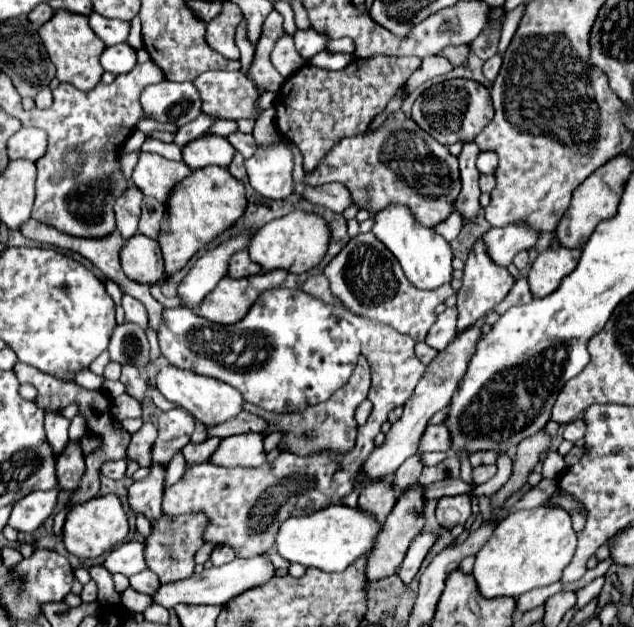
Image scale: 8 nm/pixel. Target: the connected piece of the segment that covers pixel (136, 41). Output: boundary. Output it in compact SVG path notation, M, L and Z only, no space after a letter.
M134 17L130 21L132 29L130 29L130 35L128 35L128 43L134 47L134 49L140 49L142 47L142 33L140 33L140 19Z

